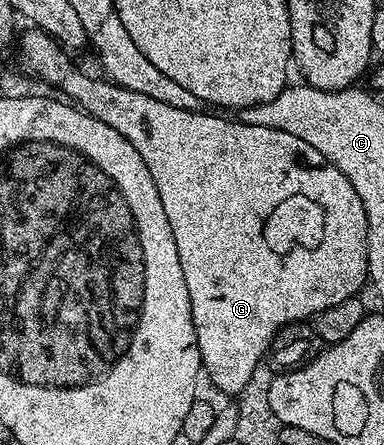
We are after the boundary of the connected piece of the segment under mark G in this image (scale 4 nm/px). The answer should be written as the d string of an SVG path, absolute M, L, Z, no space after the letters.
M28 29L24 40L20 43L20 51L24 54L23 70L29 76L48 83L65 100L71 101L90 117L98 117L98 121L106 121L110 129L118 129L134 149L138 149L138 157L146 161L146 169L150 169L150 177L154 177L154 189L158 189L158 197L162 197L162 209L166 209L166 221L170 221L170 233L174 233L174 246L178 249L178 265L182 265L182 277L186 279L186 293L190 295L190 313L194 321L194 333L200 350L200 365L206 379L209 379L220 391L225 391L231 397L240 394L250 380L250 375L256 366L265 362L268 346L272 338L288 323L303 323L321 315L334 305L342 305L342 301L357 298L360 290L366 287L368 277L368 242L366 233L366 209L354 193L354 185L346 181L346 177L314 145L306 145L298 137L288 137L282 129L266 129L262 125L246 125L235 118L223 119L223 114L204 115L193 113L186 109L174 109L174 105L162 105L162 101L154 101L154 97L146 97L146 93L134 93L112 82L107 77L91 79L84 71L79 71L72 64L67 50L61 47L52 36L39 29Z

